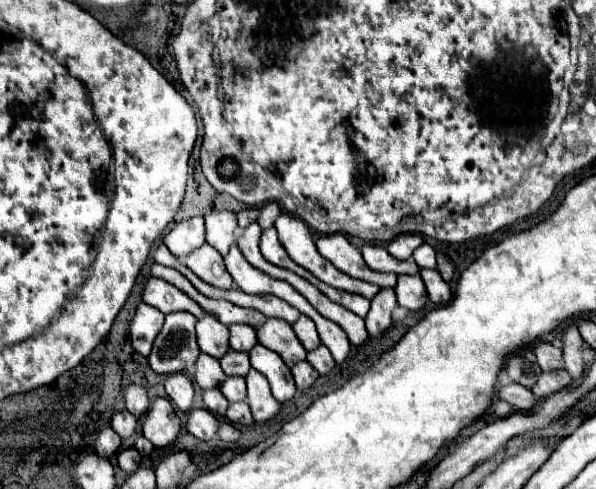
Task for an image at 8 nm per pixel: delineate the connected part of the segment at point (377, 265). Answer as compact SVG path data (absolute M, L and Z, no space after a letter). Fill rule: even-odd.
M364 245L362 247L362 257L366 261L366 265L372 269L372 271L378 271L378 273L396 273L396 275L416 275L420 269L418 265L412 261L412 259L406 259L406 261L400 261L400 259L394 259L384 247L380 245Z

